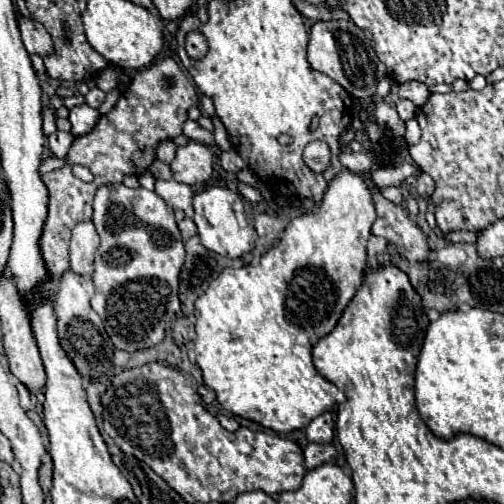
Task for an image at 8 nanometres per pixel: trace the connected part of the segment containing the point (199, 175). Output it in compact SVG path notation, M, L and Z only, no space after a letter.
M190 140L186 146L178 148L170 168L174 172L174 180L190 186L202 184L212 176L214 153L208 146Z

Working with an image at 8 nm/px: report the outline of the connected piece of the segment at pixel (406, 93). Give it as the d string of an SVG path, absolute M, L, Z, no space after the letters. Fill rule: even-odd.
M406 82L398 86L398 96L400 98L408 98L410 102L414 102L418 108L426 104L426 100L430 98L430 88L424 82Z

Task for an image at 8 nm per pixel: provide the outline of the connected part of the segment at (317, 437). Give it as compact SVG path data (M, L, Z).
M324 412L318 418L314 418L310 422L310 426L306 428L306 436L310 442L316 442L316 444L330 442L334 436L334 420L332 420L330 412Z

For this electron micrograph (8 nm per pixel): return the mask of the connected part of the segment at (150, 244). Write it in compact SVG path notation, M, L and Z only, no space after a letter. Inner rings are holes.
M108 184L96 190L92 222L100 236L92 276L96 286L96 294L92 298L94 310L100 314L104 328L118 350L136 352L156 346L164 338L166 322L172 320L180 310L178 276L184 264L184 244L174 220L174 212L156 192L150 192L146 188L132 190L124 184Z

